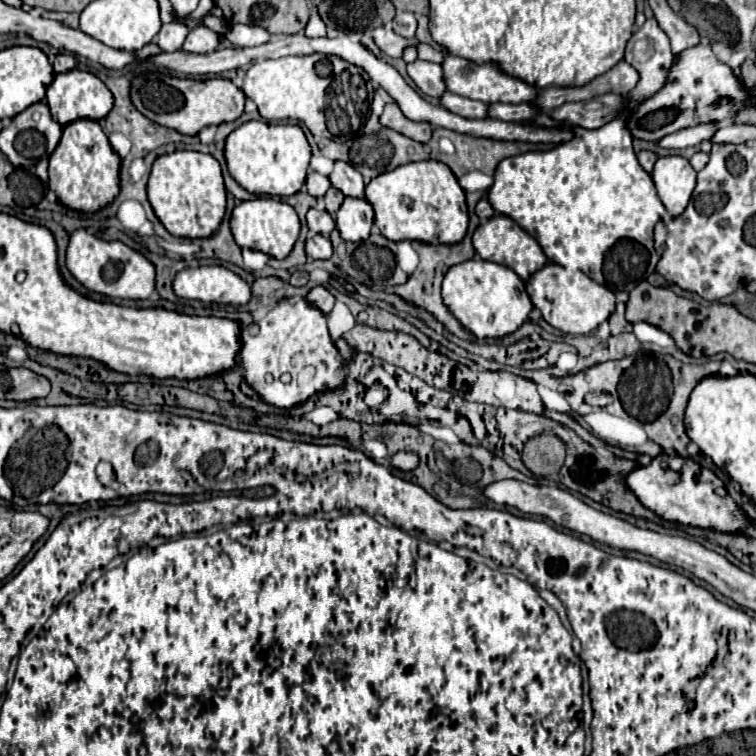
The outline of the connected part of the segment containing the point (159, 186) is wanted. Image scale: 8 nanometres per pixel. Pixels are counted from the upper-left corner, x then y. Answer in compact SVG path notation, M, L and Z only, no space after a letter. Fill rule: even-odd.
M175 151L161 155L151 169L147 195L165 229L183 239L207 239L215 235L227 209L227 193L219 161L197 151Z

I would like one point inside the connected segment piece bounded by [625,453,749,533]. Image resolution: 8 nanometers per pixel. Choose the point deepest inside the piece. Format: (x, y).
(677, 489)

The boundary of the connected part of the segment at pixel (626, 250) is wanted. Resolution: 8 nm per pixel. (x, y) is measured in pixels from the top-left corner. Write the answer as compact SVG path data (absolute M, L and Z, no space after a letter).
M629 111L593 131L573 126L575 137L549 151L533 151L503 159L489 191L493 209L511 217L521 229L537 239L551 263L579 269L611 291L619 291L619 283L621 291L631 291L655 271L659 255L653 247L653 227L665 213L651 175L639 165L631 147L631 135L625 127L627 115Z

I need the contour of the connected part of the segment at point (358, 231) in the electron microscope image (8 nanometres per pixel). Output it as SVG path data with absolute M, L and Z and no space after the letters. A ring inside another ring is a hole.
M345 197L339 213L335 215L335 223L341 237L351 243L367 241L373 221L375 221L375 213L367 199Z

